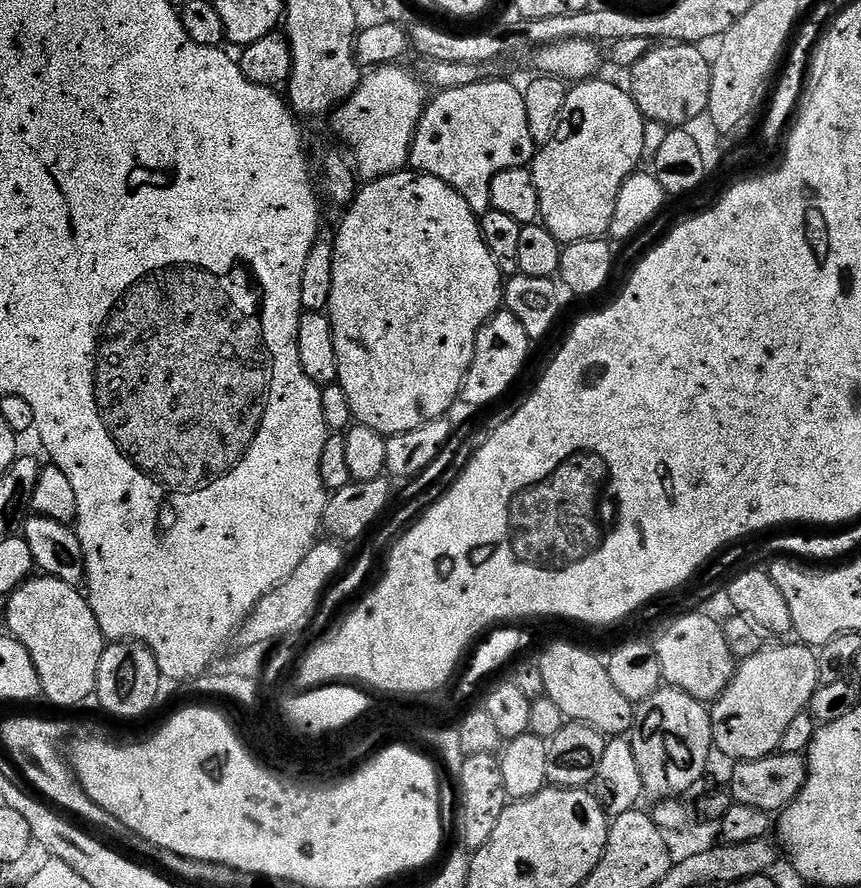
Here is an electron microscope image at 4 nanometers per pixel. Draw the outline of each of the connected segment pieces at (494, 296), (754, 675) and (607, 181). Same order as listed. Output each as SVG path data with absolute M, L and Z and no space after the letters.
M405 170L369 180L353 196L345 212L348 213L345 214L340 229L335 229L334 232L334 286L330 286L330 302L326 309L334 334L334 354L338 354L338 383L342 390L346 390L346 398L350 398L350 410L355 423L370 426L370 430L378 430L385 438L402 434L406 430L418 430L418 426L429 424L431 420L447 417L452 403L461 399L478 334L484 323L501 311L505 277L500 275L494 258L490 258L490 250L486 250L477 213L466 206L466 198L462 198L458 190L446 186L446 182L438 178Z
M799 642L784 644L781 648L765 647L749 660L743 661L732 673L732 681L726 690L711 705L712 742L717 753L729 756L732 762L747 762L763 756L773 755L782 742L782 734L786 734L786 726L799 713L807 709L820 684L820 675L816 669L816 652L811 647Z
M600 79L581 80L569 87L560 125L556 127L551 142L537 151L530 165L534 186L538 190L540 220L564 246L579 240L599 240L611 233L618 190L622 190L622 182L626 182L626 178L641 167L646 119L628 90Z

